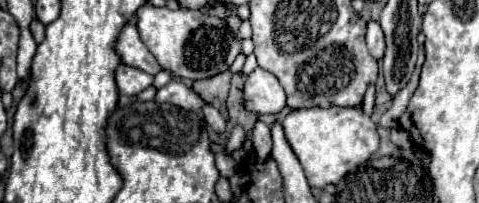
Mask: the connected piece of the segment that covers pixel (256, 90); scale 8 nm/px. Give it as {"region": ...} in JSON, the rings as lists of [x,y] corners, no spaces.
{"region":[[[257,67],[245,81],[243,107],[257,115],[279,113],[285,107],[285,91],[277,77]]]}

